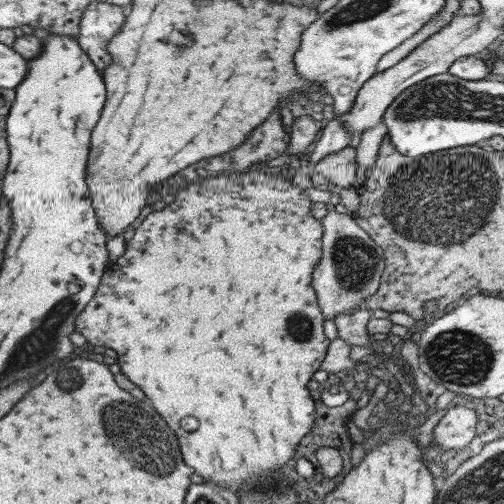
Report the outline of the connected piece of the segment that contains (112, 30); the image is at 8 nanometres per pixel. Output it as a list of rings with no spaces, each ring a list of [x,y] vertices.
[[[105,2],[87,4],[83,16],[79,18],[77,44],[97,68],[107,68],[107,64],[111,64],[107,42],[119,32],[123,22],[123,8]]]

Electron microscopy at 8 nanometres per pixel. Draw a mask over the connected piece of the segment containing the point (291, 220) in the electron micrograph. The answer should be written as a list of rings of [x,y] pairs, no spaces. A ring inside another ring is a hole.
[[[255,166],[247,172],[231,172],[207,176],[197,182],[191,182],[174,193],[175,202],[165,206],[159,212],[151,212],[133,230],[131,240],[127,241],[125,252],[115,260],[109,262],[103,271],[97,291],[91,297],[91,301],[79,312],[74,326],[75,332],[81,334],[86,342],[92,346],[105,346],[117,352],[117,366],[121,372],[145,394],[149,402],[153,402],[153,408],[161,418],[167,422],[169,428],[173,428],[177,436],[177,444],[181,448],[183,462],[193,468],[193,474],[201,476],[205,482],[213,482],[215,486],[223,486],[231,492],[248,490],[247,482],[253,490],[263,490],[263,486],[275,486],[277,484],[278,471],[281,466],[287,464],[299,440],[307,435],[314,426],[315,403],[309,392],[308,384],[311,375],[320,368],[329,339],[323,335],[322,321],[324,317],[317,308],[315,292],[311,288],[311,270],[321,255],[321,222],[311,216],[311,200],[303,191],[303,188],[295,186],[289,181],[291,177],[287,172],[281,176],[260,172]],[[185,416],[193,416],[197,420],[197,428],[191,432],[185,432],[179,422]]]

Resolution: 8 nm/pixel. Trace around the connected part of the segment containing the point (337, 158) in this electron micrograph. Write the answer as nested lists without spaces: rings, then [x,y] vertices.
[[[347,146],[335,154],[321,158],[317,164],[311,166],[310,171],[321,174],[337,187],[352,187],[355,182],[355,157],[355,148]]]

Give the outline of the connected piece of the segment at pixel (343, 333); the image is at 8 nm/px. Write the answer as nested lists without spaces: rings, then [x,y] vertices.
[[[357,307],[357,310],[353,312],[337,314],[332,318],[338,336],[345,339],[349,346],[359,345],[368,348],[373,344],[372,339],[366,333],[366,325],[371,315],[364,309],[363,307]]]

